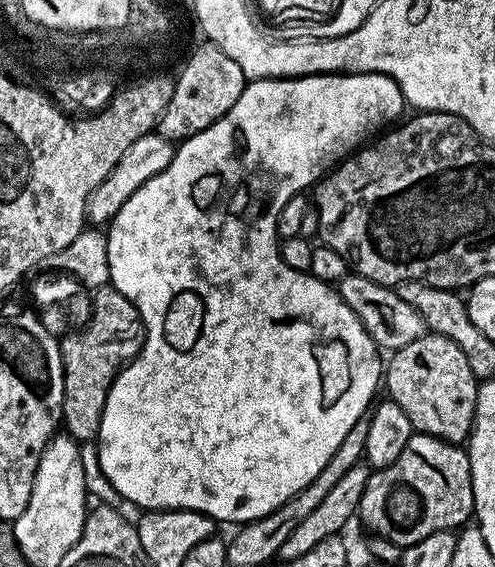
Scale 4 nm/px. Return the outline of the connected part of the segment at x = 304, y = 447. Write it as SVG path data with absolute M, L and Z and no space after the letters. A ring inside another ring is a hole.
M377 73L302 75L296 79L257 79L248 82L241 93L241 97L237 97L233 109L229 109L229 113L225 113L217 122L209 125L209 129L182 140L176 146L173 161L169 161L169 165L165 169L161 169L161 173L157 173L157 177L149 177L149 181L145 181L145 185L141 185L141 189L137 189L137 193L133 193L133 197L129 197L129 201L125 201L125 205L121 205L121 209L115 215L115 218L111 220L105 231L107 252L109 253L109 273L111 274L109 283L110 286L116 287L121 293L125 293L125 297L129 297L129 301L133 301L133 305L141 313L145 338L139 354L120 371L119 376L116 377L109 389L109 397L105 397L105 409L101 413L101 425L99 426L99 438L97 440L97 446L99 446L97 465L102 469L103 475L109 481L109 485L113 485L113 489L117 489L119 496L128 504L132 503L135 507L143 507L139 509L146 509L147 511L196 511L202 515L207 515L210 519L216 520L220 524L235 523L234 525L242 525L252 523L255 519L260 519L269 513L273 513L273 509L285 505L285 501L289 501L289 497L301 493L301 489L305 489L309 485L309 481L313 481L313 477L317 477L317 473L321 473L321 469L325 469L325 465L329 462L329 457L333 457L333 453L337 453L337 445L341 445L341 441L345 441L345 433L349 433L349 429L353 429L353 425L357 425L357 421L368 414L369 408L376 398L376 396L374 397L375 390L378 387L380 390L381 387L380 348L375 346L375 342L369 337L369 333L361 325L361 321L355 316L353 309L349 309L349 305L345 305L345 301L332 284L317 281L317 277L313 277L310 273L289 269L289 265L285 265L285 261L279 252L281 240L277 233L277 217L281 213L281 209L285 209L285 205L294 195L302 195L308 189L314 188L332 170L333 165L342 163L348 155L352 154L353 149L364 146L380 130L378 127L382 123L392 122L391 124L394 124L400 118L398 115L402 113L403 107L405 108L405 100L399 86L388 75L378 75Z

